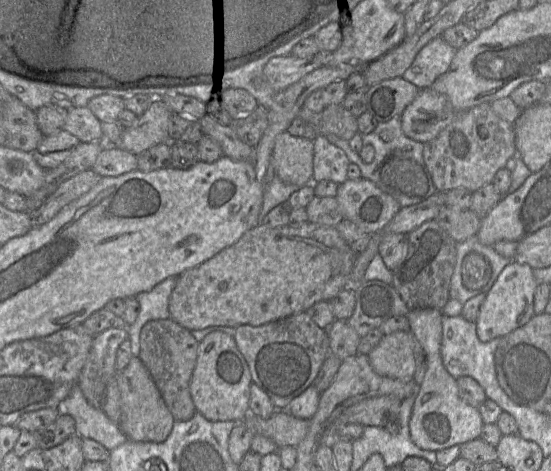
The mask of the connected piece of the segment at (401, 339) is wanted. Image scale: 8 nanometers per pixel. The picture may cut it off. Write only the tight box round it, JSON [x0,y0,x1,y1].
[368,331,416,381]

